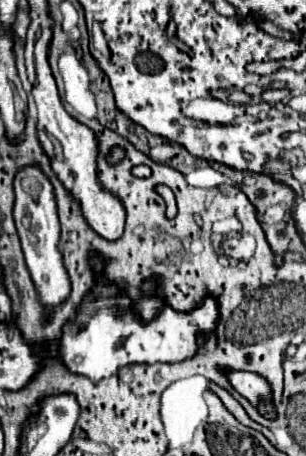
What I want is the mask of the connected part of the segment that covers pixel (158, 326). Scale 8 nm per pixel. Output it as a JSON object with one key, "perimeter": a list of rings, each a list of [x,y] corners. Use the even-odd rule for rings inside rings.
{"perimeter":[[[100,282],[84,298],[78,310],[76,322],[64,326],[64,336],[60,340],[60,356],[66,366],[92,380],[110,378],[118,368],[126,364],[154,364],[154,362],[180,362],[196,354],[196,334],[212,334],[218,322],[218,302],[208,296],[200,308],[188,312],[176,312],[164,306],[158,318],[150,324],[142,324],[140,318],[130,310],[132,300],[118,294],[114,284]]]}

